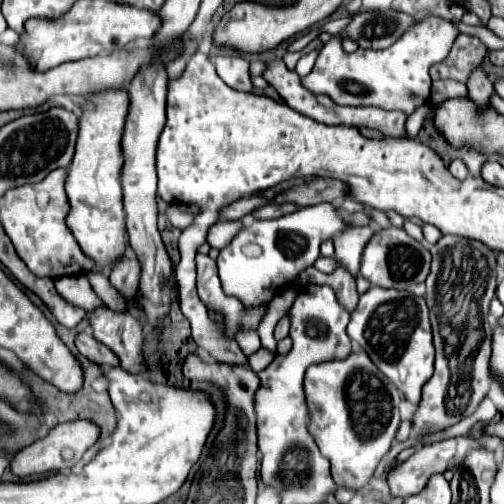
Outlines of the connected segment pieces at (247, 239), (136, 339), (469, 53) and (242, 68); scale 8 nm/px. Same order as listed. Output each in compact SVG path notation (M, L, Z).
M315 204L299 208L293 214L285 214L277 220L251 218L249 224L219 252L217 268L223 282L237 280L237 290L225 290L229 296L237 296L245 306L269 302L279 288L289 286L299 272L313 266L319 258L319 246L323 240L333 238L345 228L345 220L333 204Z
M99 306L91 312L89 326L93 330L93 338L103 342L117 354L123 370L131 374L139 374L145 370L141 356L143 328L129 310L119 312L107 306Z
M459 34L449 58L445 58L445 62L439 62L431 68L431 78L433 80L451 78L451 80L467 84L473 70L477 70L485 58L485 46L483 44L473 46L473 42L477 42L473 40L473 36Z
M217 54L215 56L215 68L219 78L241 92L251 92L251 76L249 76L249 62L237 54L225 56L225 54Z

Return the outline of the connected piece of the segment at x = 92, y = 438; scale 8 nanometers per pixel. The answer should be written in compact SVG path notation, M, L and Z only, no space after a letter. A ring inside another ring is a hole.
M73 420L55 426L49 430L49 434L37 442L33 442L29 448L23 448L21 452L15 454L11 460L11 474L21 474L21 478L29 476L39 476L39 474L49 474L49 472L59 472L63 468L73 466L75 462L81 460L81 456L97 442L99 428L87 420Z

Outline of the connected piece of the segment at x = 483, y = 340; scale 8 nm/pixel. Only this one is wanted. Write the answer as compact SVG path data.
M441 236L441 240L431 248L431 254L433 262L431 274L425 282L425 300L433 324L435 372L423 386L421 402L411 418L411 424L429 424L429 432L445 430L469 418L489 392L493 378L489 374L491 326L487 314L497 286L495 252L477 240Z

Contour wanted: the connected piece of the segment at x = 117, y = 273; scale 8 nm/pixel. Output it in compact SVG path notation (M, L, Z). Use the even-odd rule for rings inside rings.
M125 256L125 260L121 264L115 266L115 270L109 276L111 286L127 300L131 302L137 294L137 286L139 286L139 266L137 266L137 258L135 256Z

